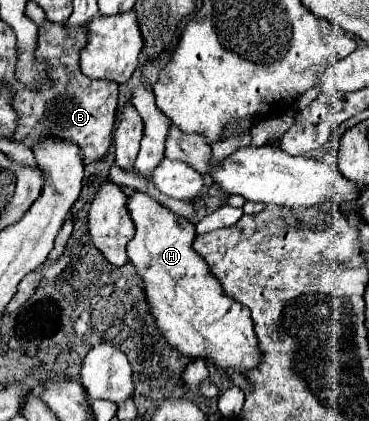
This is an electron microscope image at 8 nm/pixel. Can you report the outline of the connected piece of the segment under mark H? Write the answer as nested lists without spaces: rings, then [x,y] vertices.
[[[136,193],[134,197],[128,199],[128,211],[136,225],[136,235],[128,243],[128,257],[136,267],[138,275],[144,279],[146,301],[152,307],[156,323],[166,341],[172,347],[176,347],[182,355],[192,359],[210,359],[218,369],[226,373],[228,371],[246,373],[258,367],[262,361],[262,351],[258,347],[258,339],[250,319],[250,309],[242,307],[240,303],[222,293],[222,285],[210,275],[206,261],[192,249],[192,243],[196,239],[194,225],[188,219],[162,207],[144,193]]]

